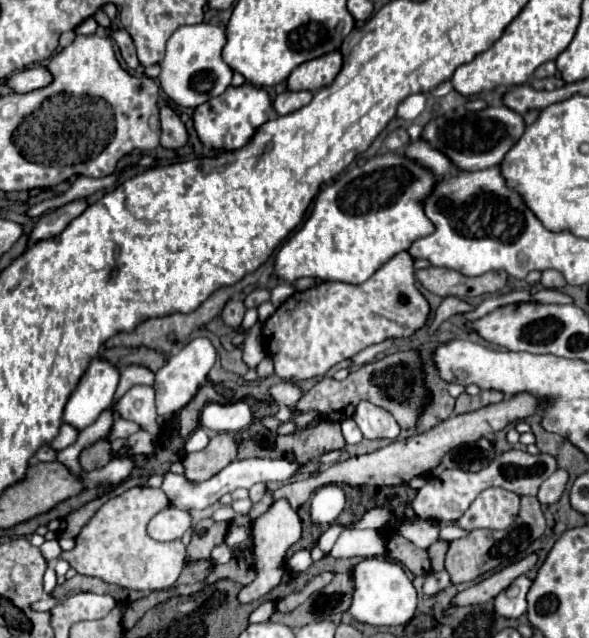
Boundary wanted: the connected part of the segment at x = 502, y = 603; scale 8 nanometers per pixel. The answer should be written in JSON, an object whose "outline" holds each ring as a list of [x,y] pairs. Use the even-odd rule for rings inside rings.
{"outline":[[[520,576],[506,590],[502,590],[494,598],[496,614],[504,618],[520,618],[526,612],[526,594],[528,594],[530,584],[532,580],[528,580],[526,576]]]}

